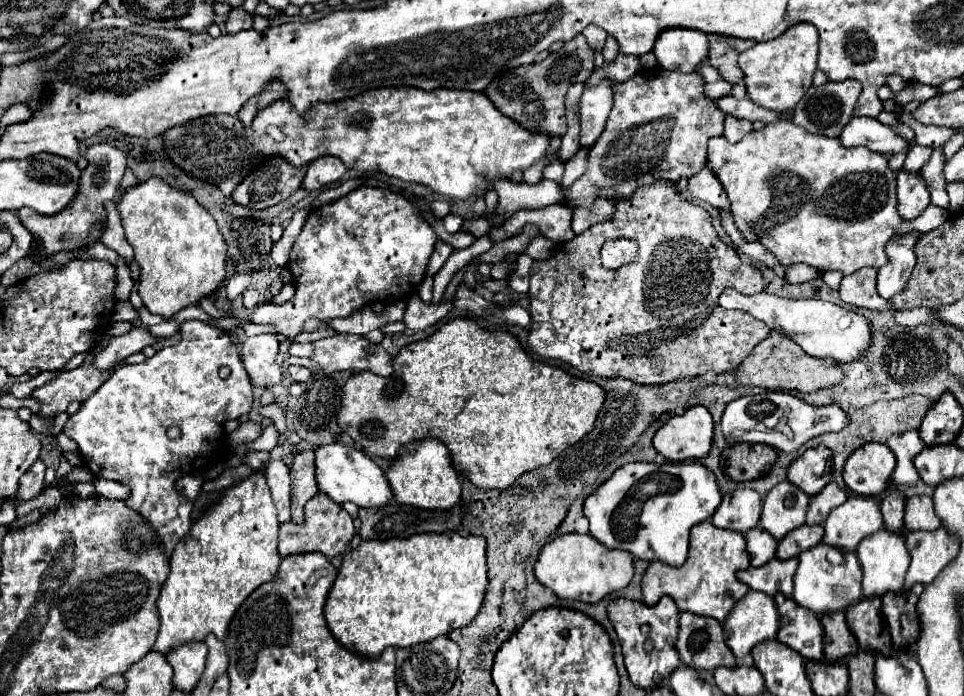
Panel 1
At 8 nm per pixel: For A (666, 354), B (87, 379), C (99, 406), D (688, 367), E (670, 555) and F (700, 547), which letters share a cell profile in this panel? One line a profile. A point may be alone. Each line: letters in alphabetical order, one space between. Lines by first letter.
A D
B
C
E
F

